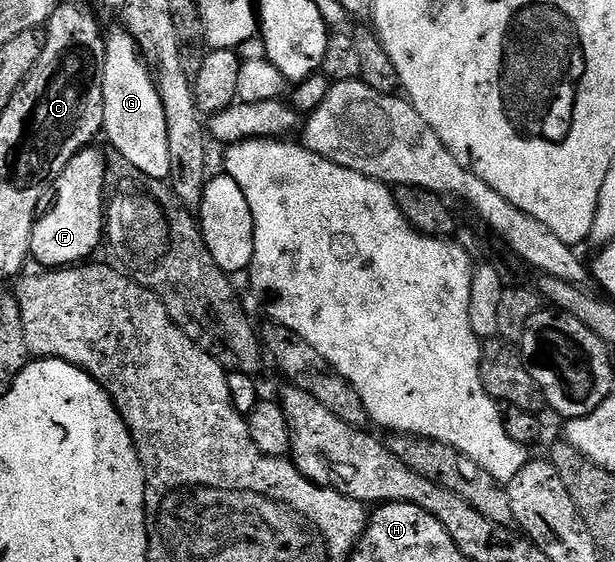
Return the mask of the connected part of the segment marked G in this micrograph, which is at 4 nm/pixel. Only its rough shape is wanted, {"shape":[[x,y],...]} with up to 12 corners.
{"shape":[[125,29],[105,36],[105,138],[170,179],[168,121]]}

